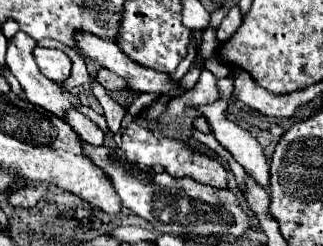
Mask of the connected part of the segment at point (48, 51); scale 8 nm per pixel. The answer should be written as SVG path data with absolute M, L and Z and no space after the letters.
M37 46L33 50L35 62L39 66L39 70L53 82L63 82L69 78L71 72L71 58L63 52L63 50L55 50L55 48L41 48Z

